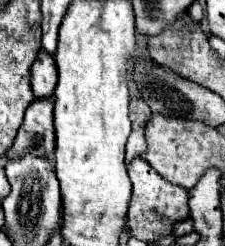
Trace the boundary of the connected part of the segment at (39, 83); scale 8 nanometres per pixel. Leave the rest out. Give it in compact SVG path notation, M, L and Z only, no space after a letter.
M40 51L34 65L32 65L32 91L36 99L48 99L54 95L58 81L56 63L46 51Z

